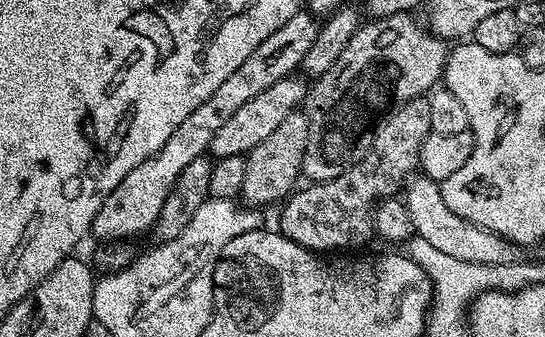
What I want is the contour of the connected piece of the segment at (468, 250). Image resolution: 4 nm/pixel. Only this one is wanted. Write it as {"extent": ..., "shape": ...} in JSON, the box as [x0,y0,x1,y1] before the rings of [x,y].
{"extent":[402,174,517,264],"shape":[[[423,174],[413,175],[402,192],[406,210],[410,210],[410,222],[414,222],[415,235],[426,238],[437,250],[462,258],[462,262],[482,262],[483,264],[510,264],[517,259],[517,245],[505,240],[497,232],[479,228],[466,218],[458,218],[457,212],[444,201],[440,184]]]}

